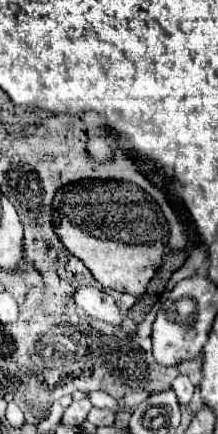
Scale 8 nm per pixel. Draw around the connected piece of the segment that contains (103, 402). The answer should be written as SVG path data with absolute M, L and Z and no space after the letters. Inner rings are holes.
M90 392L88 398L90 398L92 406L96 406L96 408L108 408L112 412L120 412L118 402L112 396L108 396L106 392Z

